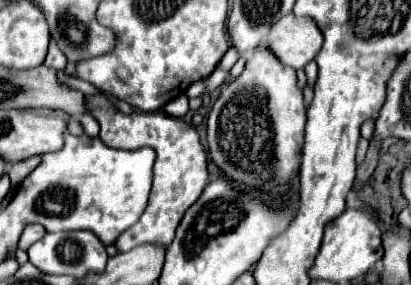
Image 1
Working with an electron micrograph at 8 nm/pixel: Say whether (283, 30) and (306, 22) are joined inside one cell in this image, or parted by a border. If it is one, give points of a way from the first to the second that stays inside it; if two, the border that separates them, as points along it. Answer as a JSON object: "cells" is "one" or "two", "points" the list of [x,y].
{"cells":"one","points":[[295,34]]}

